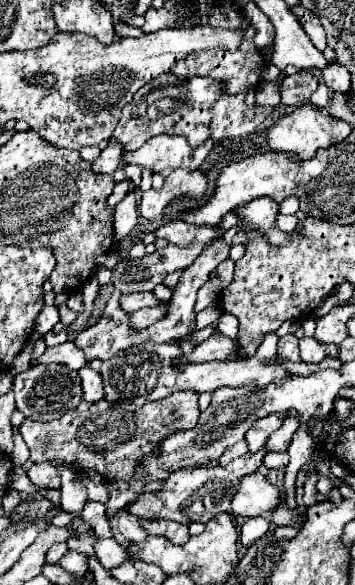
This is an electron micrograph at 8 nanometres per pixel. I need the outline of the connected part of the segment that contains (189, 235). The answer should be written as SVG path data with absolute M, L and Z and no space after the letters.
M171 220L171 222L163 224L163 226L159 226L155 230L155 236L157 238L165 238L171 244L187 246L187 244L191 244L191 240L195 236L195 230L197 230L195 224L187 224L183 220Z

